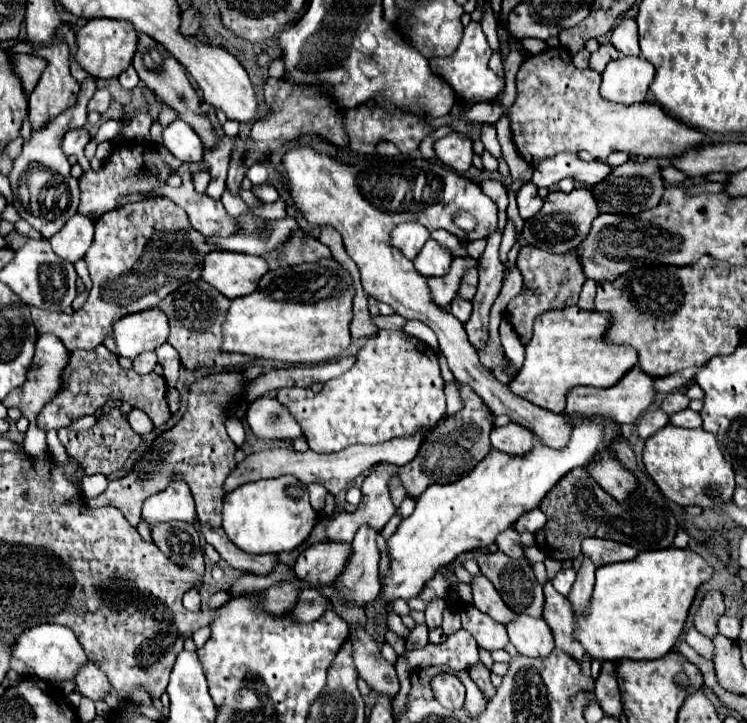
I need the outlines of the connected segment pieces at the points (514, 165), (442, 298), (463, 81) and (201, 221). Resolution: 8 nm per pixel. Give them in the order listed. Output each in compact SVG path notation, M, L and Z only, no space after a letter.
M502 115L498 119L498 123L496 123L496 129L498 129L498 141L500 141L500 147L502 147L502 155L504 155L506 163L508 163L508 167L510 167L512 181L524 179L528 183L528 179L532 177L532 167L520 157L520 153L514 147L512 131L510 131L510 117Z
M456 257L452 261L452 267L450 267L448 275L428 279L428 287L430 287L430 295L432 295L434 305L438 305L440 309L446 309L446 311L450 309L450 301L458 293L460 277L462 277L464 269L468 269L468 267L476 267L476 259L472 259L472 257L466 257L466 259Z
M472 21L466 27L466 33L462 37L462 43L450 57L434 57L430 59L430 69L432 73L440 75L456 93L458 101L468 103L472 99L480 99L482 103L490 103L498 97L498 93L504 89L504 77L498 77L490 67L488 59L492 55L492 49L488 45L488 39L482 31L482 25L478 21Z
M183 163L177 171L182 179L180 188L158 188L152 194L155 197L168 197L181 208L186 209L190 217L190 225L196 231L200 231L204 237L210 235L228 237L236 229L236 219L226 213L220 200L196 193L188 166L188 163Z

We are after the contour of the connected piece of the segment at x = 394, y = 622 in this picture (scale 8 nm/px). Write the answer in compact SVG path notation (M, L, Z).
M390 611L390 613L386 615L386 621L388 621L388 627L390 627L396 635L400 635L400 637L408 637L408 633L410 633L410 631L402 625L402 621L400 621L400 617L398 617L396 613L392 613L392 611Z

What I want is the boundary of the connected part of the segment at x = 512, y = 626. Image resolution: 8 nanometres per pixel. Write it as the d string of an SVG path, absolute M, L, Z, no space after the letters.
M520 613L506 625L506 629L510 643L518 649L518 653L526 657L546 657L554 649L552 631L542 617Z

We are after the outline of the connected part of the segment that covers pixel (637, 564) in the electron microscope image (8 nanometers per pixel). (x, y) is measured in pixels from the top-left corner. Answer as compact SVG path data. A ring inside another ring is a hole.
M660 549L644 551L632 561L612 563L598 567L598 581L590 599L588 615L576 615L574 639L582 643L584 651L596 661L620 661L620 659L660 659L664 657L678 641L690 603L696 595L698 585L708 581L712 575L710 565L690 549Z

